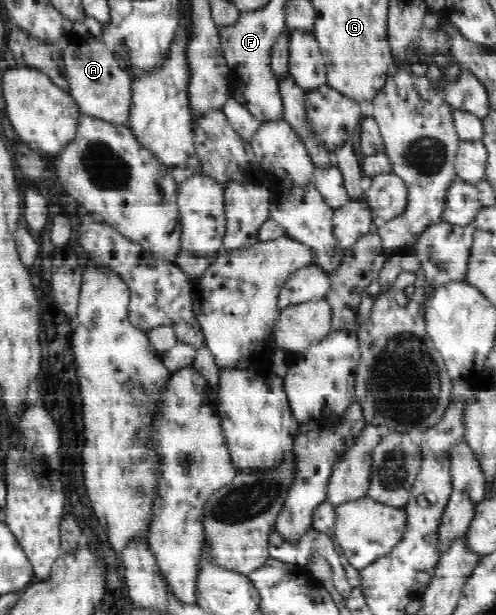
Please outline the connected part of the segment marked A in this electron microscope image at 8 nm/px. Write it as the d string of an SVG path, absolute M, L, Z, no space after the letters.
M87 32L60 52L66 67L69 93L78 103L80 111L89 117L109 122L110 125L127 125L132 109L132 77L120 68L113 52L102 38Z

